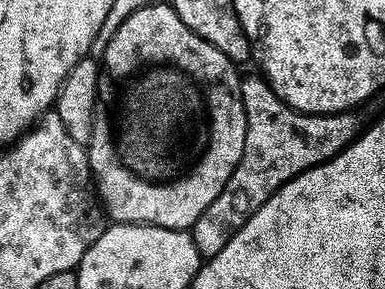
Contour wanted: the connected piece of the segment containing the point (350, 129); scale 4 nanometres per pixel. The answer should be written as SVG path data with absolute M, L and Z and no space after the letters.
M244 76L239 82L239 90L247 120L243 157L237 163L233 175L229 175L221 195L217 195L217 199L213 199L213 203L209 203L209 207L205 207L205 211L199 216L197 223L192 225L189 230L199 256L203 259L217 255L217 251L221 251L221 247L225 247L225 243L229 243L233 234L280 189L284 181L292 181L298 173L304 173L305 170L311 169L314 165L319 165L323 161L329 161L332 157L336 157L361 132L358 112L298 113L271 90L271 86L262 76Z

